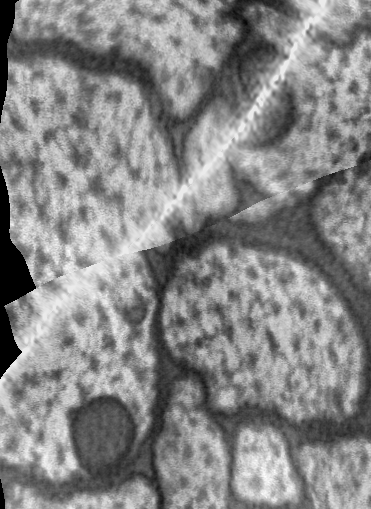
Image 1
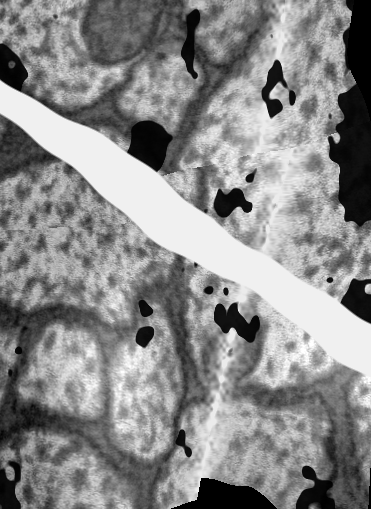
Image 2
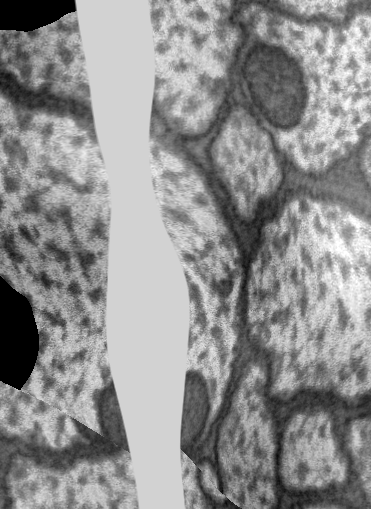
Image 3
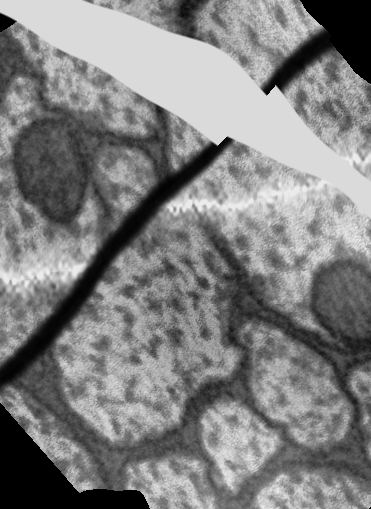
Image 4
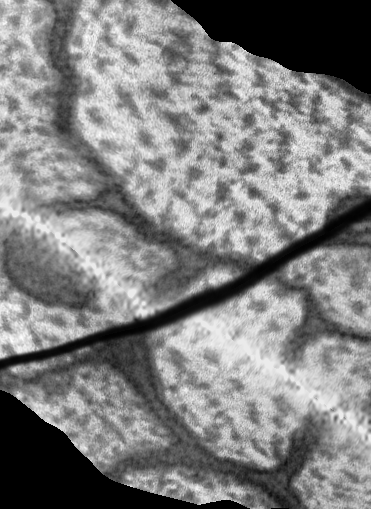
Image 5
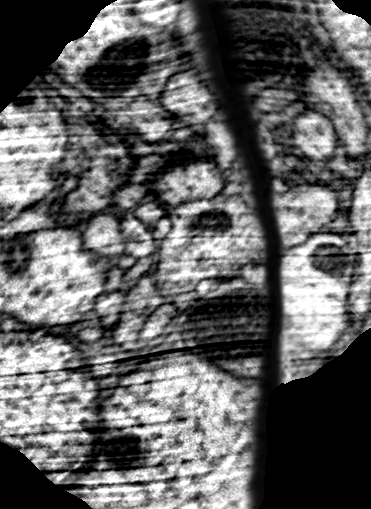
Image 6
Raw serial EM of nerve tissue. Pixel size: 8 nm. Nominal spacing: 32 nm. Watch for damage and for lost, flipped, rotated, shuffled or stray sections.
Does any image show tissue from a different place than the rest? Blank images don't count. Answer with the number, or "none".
6

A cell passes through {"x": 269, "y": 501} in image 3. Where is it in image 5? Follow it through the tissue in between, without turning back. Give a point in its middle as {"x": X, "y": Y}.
{"x": 361, "y": 289}

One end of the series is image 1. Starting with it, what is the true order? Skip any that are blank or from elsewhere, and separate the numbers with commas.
1, 3, 2, 5, 4

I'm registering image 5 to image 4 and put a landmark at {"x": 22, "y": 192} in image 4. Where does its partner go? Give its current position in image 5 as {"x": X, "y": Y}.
{"x": 41, "y": 305}

